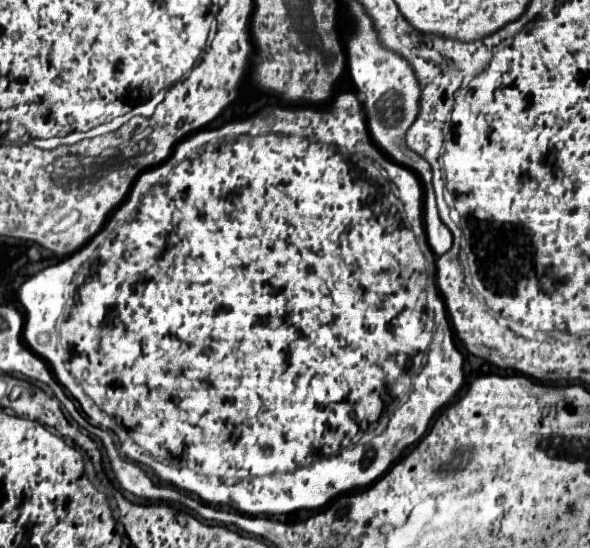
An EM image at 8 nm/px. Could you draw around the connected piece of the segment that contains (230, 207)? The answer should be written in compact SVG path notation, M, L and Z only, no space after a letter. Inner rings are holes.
M351 92L337 94L329 106L267 108L267 110L261 112L261 114L255 114L244 120L228 122L217 129L202 129L197 132L197 134L185 138L185 140L181 142L181 146L177 144L177 148L173 150L169 160L166 160L155 168L144 171L135 182L133 182L128 196L129 198L126 198L123 204L116 209L104 228L101 228L101 231L99 231L98 234L95 234L85 246L79 248L75 254L71 254L66 260L59 264L47 267L45 270L41 270L39 274L35 274L33 278L29 278L29 282L25 282L25 284L19 288L17 296L19 296L19 302L23 304L23 310L25 310L25 328L23 328L23 340L25 340L25 344L27 344L37 356L41 356L41 358L51 366L51 370L53 370L55 378L59 380L59 384L63 384L63 386L71 392L71 396L79 403L89 423L103 430L113 430L113 432L117 434L121 446L125 448L125 456L127 456L129 460L133 460L133 462L139 462L139 464L143 464L143 466L155 470L155 472L161 476L161 480L171 482L171 484L177 486L179 490L197 494L197 496L199 496L201 500L205 500L207 504L227 506L229 510L235 510L235 512L241 512L241 514L289 514L289 512L295 512L295 510L319 510L319 508L323 508L329 500L333 500L335 496L339 496L339 494L343 494L343 492L349 492L349 490L355 490L355 488L369 486L369 484L373 484L377 478L381 478L381 476L387 472L387 468L389 468L395 460L399 460L401 454L403 454L409 446L413 446L413 444L427 432L429 422L433 420L433 416L455 400L457 392L459 392L461 386L463 386L463 356L461 356L459 348L455 346L455 338L453 338L453 330L448 320L445 304L436 286L436 256L427 242L423 216L421 215L423 214L423 186L421 186L419 178L417 178L411 170L407 170L407 168L403 168L401 164L389 160L389 158L373 144L373 140L369 138L367 122L365 122L365 118L363 118L363 114L361 114L361 106L359 106L359 100L355 98L355 94L351 94ZM121 276L123 276L123 280L125 280L125 286L117 286L117 284L121 284L121 282L119 282ZM427 348L429 348L429 354L425 354L425 360L421 360L421 366L413 372L413 356L423 354ZM407 376L411 378L411 392L409 392L409 396L405 396L405 400L403 400L395 410L391 410L389 422L387 422L387 428L383 430L383 434L371 436L371 434L375 432L377 424L379 424L379 418L381 418L383 410L387 408L385 402L389 402L389 400L387 400L389 394L395 394L395 392L397 392L397 394L401 396L401 394L403 394L401 390L407 390L407 384L405 384ZM359 440L361 440L361 460L333 460L335 456L337 456L337 458L351 458L351 456L353 456L353 458L359 458Z

